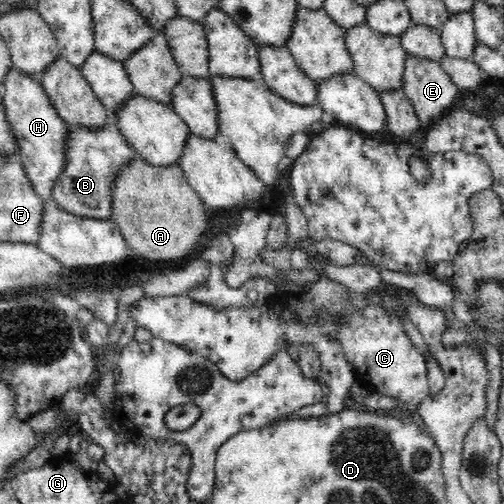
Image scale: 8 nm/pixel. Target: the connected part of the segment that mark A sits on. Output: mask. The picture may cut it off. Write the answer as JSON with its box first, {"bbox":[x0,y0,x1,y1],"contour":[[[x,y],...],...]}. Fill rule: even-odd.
{"bbox":[110,158,208,261],"contour":[[[142,158],[128,162],[126,168],[116,172],[114,188],[112,188],[112,210],[110,220],[120,228],[121,234],[134,254],[148,260],[168,261],[184,258],[200,244],[202,234],[208,228],[208,208],[196,194],[194,187],[188,183],[180,165],[157,167]]]}

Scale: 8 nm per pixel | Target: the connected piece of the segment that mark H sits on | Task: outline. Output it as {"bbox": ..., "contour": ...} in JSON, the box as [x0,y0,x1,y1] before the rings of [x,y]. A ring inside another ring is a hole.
{"bbox":[1,66,70,199],"contour":[[[10,66],[1,90],[4,111],[8,117],[12,135],[16,135],[16,141],[18,141],[19,160],[36,195],[42,199],[51,198],[56,178],[64,174],[64,166],[66,166],[64,152],[66,152],[66,138],[70,136],[70,127],[60,118],[58,111],[50,103],[39,79],[24,74],[15,66]]]}

